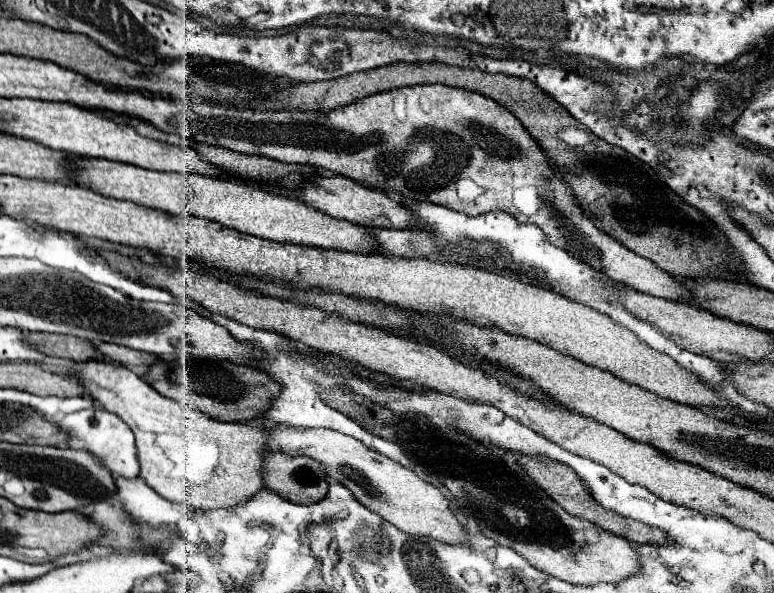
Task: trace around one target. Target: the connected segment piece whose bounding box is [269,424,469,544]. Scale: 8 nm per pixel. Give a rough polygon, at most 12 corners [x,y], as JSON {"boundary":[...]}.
{"boundary":[[273,426],[271,450],[313,456],[401,532],[469,544],[413,470],[325,428]]}

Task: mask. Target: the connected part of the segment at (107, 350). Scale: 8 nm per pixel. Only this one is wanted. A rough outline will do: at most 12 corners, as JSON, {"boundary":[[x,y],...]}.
{"boundary":[[99,344],[113,362],[143,376],[161,358],[123,348],[117,344]]}

